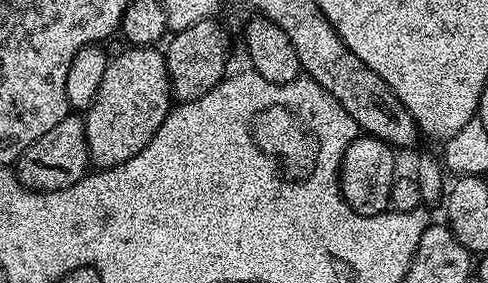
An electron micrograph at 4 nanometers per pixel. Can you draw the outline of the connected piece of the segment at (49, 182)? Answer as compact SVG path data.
M67 114L52 126L52 130L48 130L48 134L36 138L36 142L22 152L22 157L16 162L16 175L21 184L33 192L51 192L80 182L90 167L85 119L78 114Z

